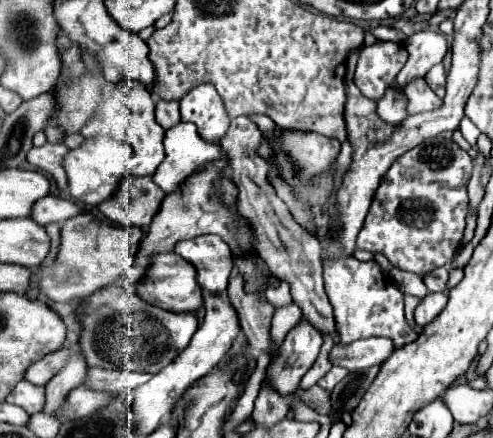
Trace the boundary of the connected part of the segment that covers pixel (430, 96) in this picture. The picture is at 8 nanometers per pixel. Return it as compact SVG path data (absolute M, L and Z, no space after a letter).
M414 78L406 88L404 94L408 96L408 114L418 114L432 110L434 106L440 106L442 100L430 90L430 86L424 82L424 78Z

